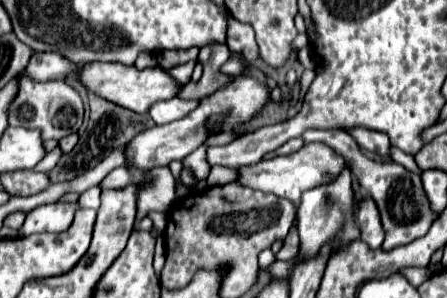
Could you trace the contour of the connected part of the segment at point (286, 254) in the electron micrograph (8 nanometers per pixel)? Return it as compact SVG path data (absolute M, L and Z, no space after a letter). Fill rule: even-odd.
M296 216L293 221L292 227L284 240L283 247L275 255L277 260L288 261L293 259L298 252L299 237L298 231L296 229Z

